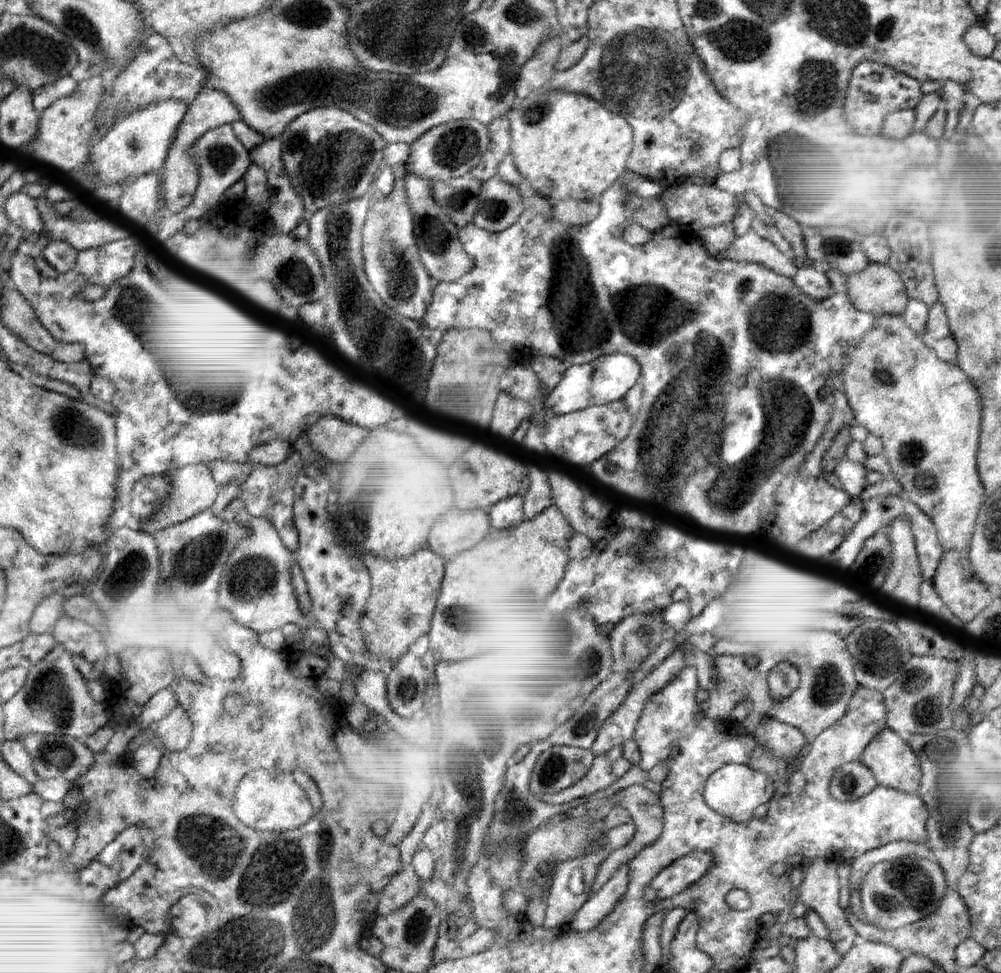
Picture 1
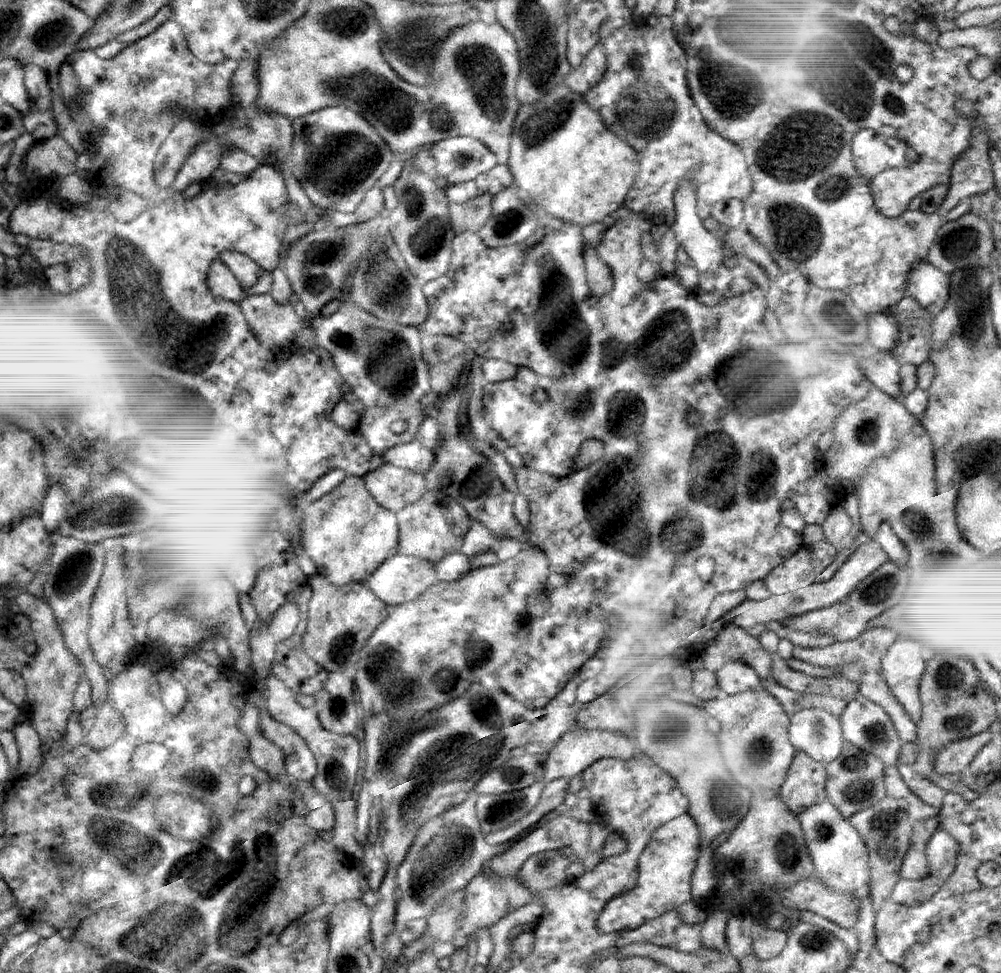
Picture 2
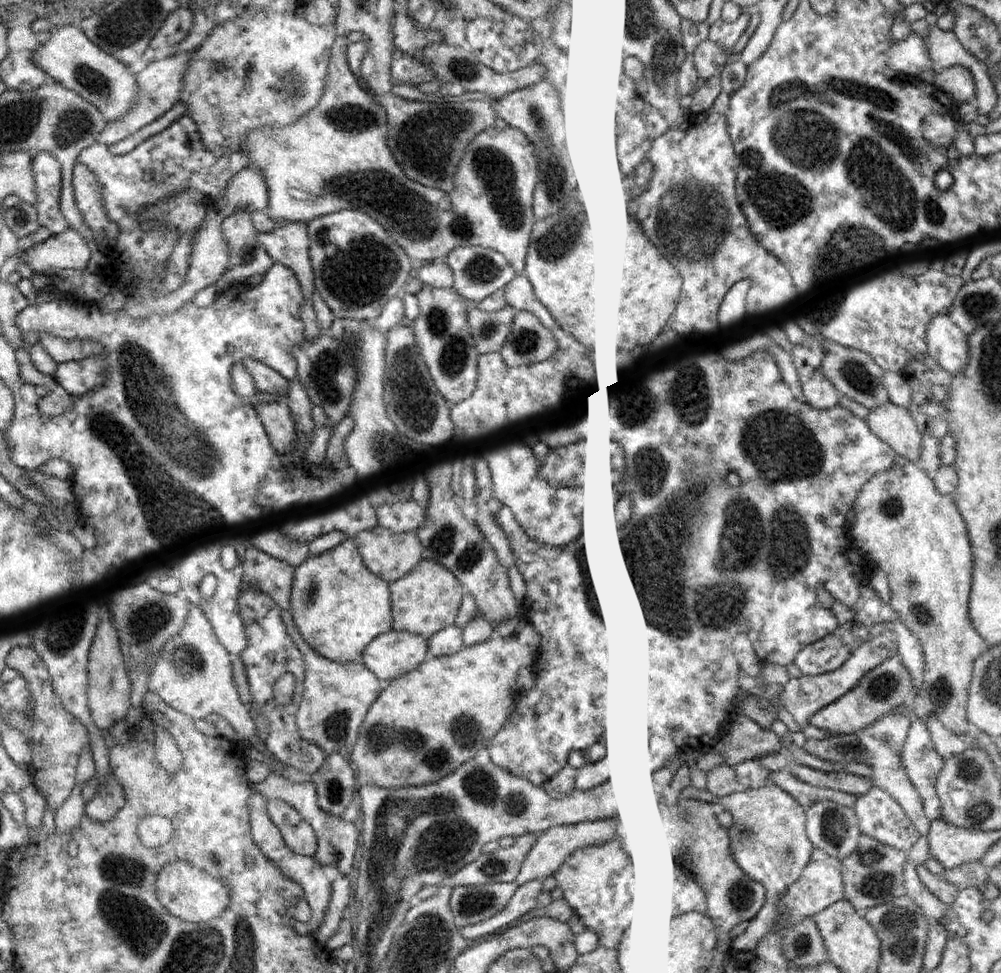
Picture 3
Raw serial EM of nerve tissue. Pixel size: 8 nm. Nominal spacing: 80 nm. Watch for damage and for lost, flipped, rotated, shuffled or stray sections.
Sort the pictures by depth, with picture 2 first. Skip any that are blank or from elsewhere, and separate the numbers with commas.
2, 3, 1

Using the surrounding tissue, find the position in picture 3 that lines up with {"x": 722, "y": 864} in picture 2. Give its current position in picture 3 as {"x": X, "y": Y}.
{"x": 736, "y": 960}

